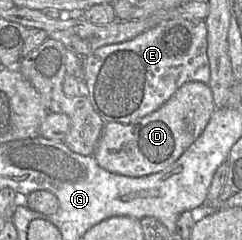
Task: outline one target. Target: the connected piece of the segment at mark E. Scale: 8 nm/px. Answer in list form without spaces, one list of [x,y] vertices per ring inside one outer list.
[[[176,18],[162,22],[132,40],[98,48],[83,63],[83,94],[105,123],[136,123],[159,109],[183,84],[191,81],[205,84],[210,81],[205,20]]]

